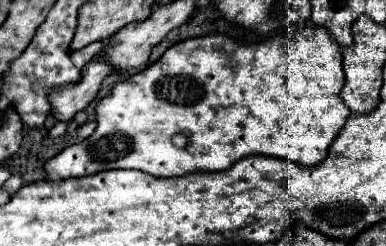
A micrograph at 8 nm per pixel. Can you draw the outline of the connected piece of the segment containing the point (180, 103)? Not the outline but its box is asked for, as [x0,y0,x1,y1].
[44,24,350,180]

